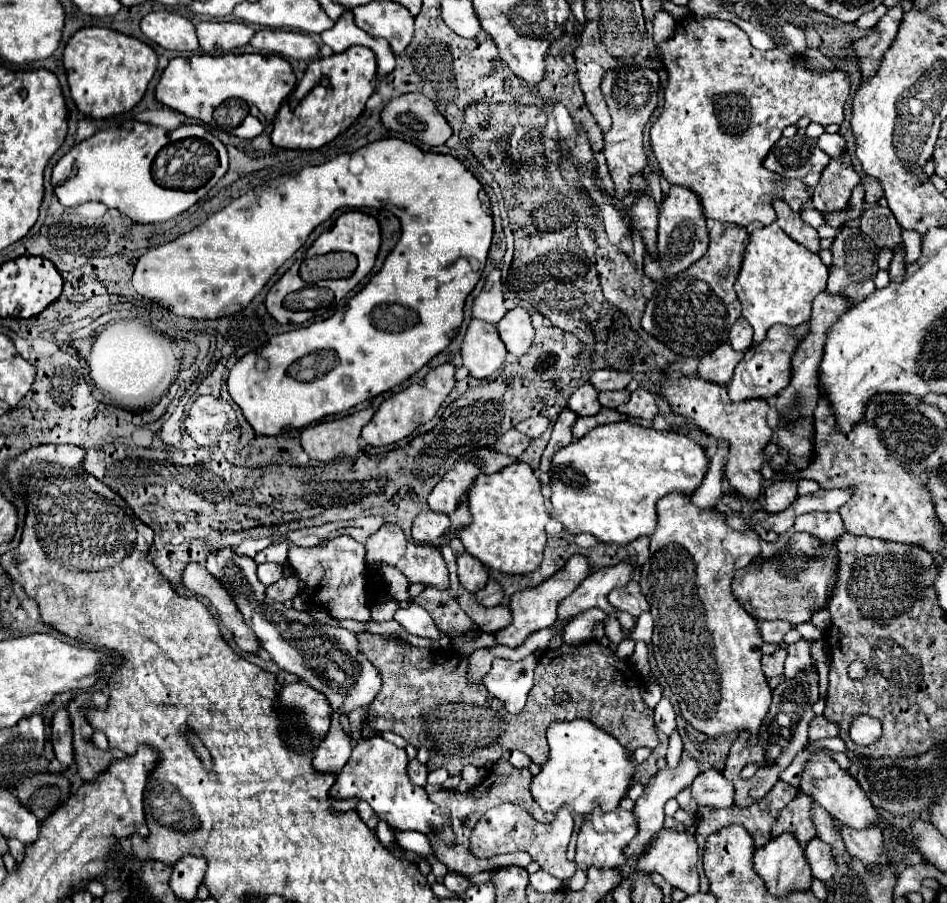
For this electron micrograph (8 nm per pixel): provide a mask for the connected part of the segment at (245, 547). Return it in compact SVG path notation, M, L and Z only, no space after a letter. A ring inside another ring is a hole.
M259 538L259 540L243 540L239 546L235 546L237 554L239 556L249 556L249 558L255 558L257 552L261 552L263 548L271 546L273 544L273 538Z

